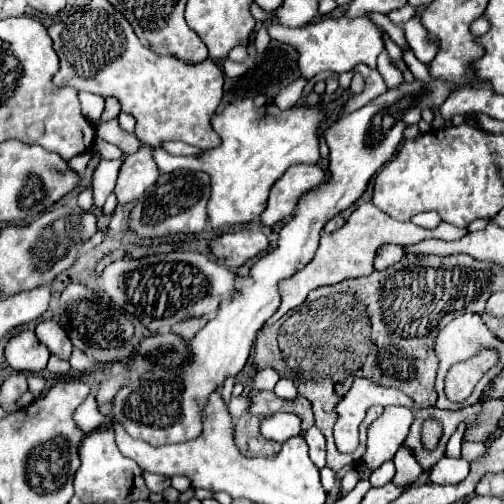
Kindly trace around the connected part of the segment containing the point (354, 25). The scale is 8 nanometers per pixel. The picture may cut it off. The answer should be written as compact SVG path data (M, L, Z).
M367 17L321 19L317 23L307 23L299 29L297 27L291 29L285 25L273 25L273 27L269 27L269 35L271 35L271 39L277 39L281 43L295 47L295 51L299 55L297 65L299 65L303 79L313 79L317 73L323 73L323 71L333 71L333 73L353 71L355 65L359 65L359 63L365 63L371 69L375 69L377 55L385 49L379 25L375 25Z

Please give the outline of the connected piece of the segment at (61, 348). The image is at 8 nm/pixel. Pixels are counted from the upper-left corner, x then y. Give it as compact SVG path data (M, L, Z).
M45 319L45 321L37 323L35 335L53 355L57 355L59 359L69 361L69 357L73 353L73 345L71 345L67 333L57 323L57 319Z

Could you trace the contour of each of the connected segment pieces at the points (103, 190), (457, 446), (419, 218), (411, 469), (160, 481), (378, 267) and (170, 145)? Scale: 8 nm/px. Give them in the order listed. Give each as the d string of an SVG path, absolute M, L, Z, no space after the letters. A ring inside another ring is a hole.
M125 157L117 159L117 161L105 161L105 159L99 161L95 175L93 175L93 209L103 207L105 199L113 193L115 183L117 183L117 173L119 173L123 161L125 161Z
M465 423L459 424L457 431L449 439L445 453L447 457L451 458L461 457L461 445L463 442L465 429L466 429Z
M429 211L429 213L423 213L423 215L415 215L413 217L413 223L415 225L421 225L421 227L437 227L439 223L441 223L441 219L439 219L439 215L437 213L433 213L433 211Z
M403 447L395 453L395 459L393 461L395 461L395 467L397 467L397 473L393 477L393 483L397 487L407 487L407 485L415 483L417 477L423 473L423 469L419 467L419 463L411 455L411 451L407 451Z
M145 473L145 483L147 483L147 487L149 487L149 491L151 493L161 493L161 491L165 491L169 485L171 485L171 479L167 479L167 477L163 477L163 475L153 475L153 473Z
M383 245L379 247L377 255L375 255L375 261L373 261L373 269L375 271L383 271L387 267L391 267L393 263L401 261L403 259L403 247L401 245Z
M167 141L167 143L161 143L161 147L163 147L167 153L171 153L171 155L195 155L195 153L199 153L197 147L187 145L187 143L183 143L183 141Z

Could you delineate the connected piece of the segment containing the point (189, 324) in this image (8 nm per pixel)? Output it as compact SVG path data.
M197 317L197 319L187 319L187 321L181 321L181 323L177 323L177 325L173 325L173 333L175 335L179 335L179 337L183 337L183 339L191 339L205 323L207 323L209 319L207 317Z

